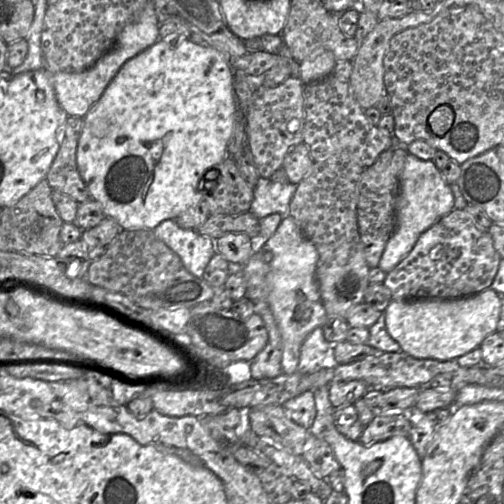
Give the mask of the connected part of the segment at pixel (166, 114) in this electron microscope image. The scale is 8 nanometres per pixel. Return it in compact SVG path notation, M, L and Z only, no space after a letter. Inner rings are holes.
M166 36L159 38L154 45L131 58L122 66L106 87L99 101L83 117L83 129L78 141L76 162L91 199L101 205L106 217L112 218L121 226L119 232L125 229L153 230L164 220L175 220L188 208L197 205L204 199L204 184L207 182L208 175L216 174L216 169L213 170L213 168L217 167L227 156L228 143L237 112L233 69L217 49L207 44L197 44L187 37Z

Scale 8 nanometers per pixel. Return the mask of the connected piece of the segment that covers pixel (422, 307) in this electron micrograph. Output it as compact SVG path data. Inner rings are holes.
M486 289L471 296L453 299L404 299L391 300L385 311L385 324L389 335L399 344L401 351L416 359L438 361L456 360L478 348L485 337L496 332L501 312L501 295Z

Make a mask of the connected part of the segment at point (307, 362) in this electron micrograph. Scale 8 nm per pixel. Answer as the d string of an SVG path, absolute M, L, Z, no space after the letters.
M321 327L315 328L303 341L297 371L302 374L316 372L337 365L332 360L332 348Z

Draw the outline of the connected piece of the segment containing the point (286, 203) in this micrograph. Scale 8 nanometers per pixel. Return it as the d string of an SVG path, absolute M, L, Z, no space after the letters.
M260 177L254 188L254 199L250 212L259 220L270 214L289 216L290 202L298 184L281 184Z

